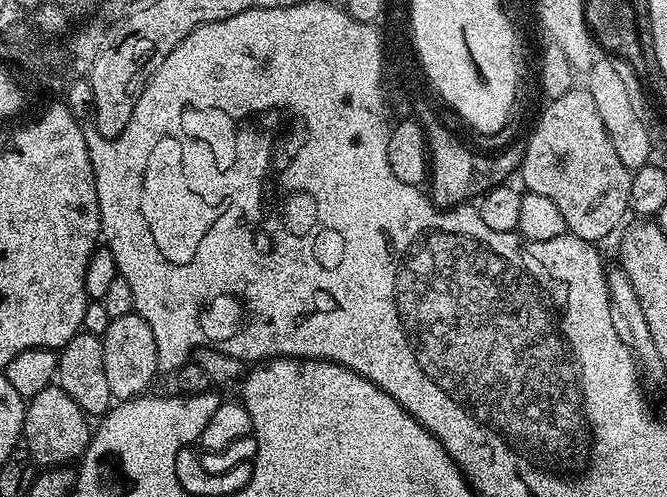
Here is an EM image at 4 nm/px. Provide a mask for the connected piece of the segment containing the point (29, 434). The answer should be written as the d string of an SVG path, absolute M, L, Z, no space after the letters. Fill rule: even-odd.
M59 386L42 390L42 394L34 394L34 398L27 401L22 444L37 465L68 466L79 461L92 441L92 434L89 417L84 415L78 402L74 402L74 398Z

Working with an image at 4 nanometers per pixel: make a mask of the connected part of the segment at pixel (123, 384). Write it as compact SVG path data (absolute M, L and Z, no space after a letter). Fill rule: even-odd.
M137 312L122 314L122 318L114 318L105 323L104 332L102 331L102 363L106 369L106 382L110 386L110 394L113 401L133 400L135 396L143 396L149 391L152 379L158 376L160 366L160 348L154 346L154 330Z

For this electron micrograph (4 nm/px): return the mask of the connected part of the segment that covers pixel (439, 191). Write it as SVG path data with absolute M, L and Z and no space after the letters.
M444 124L423 125L424 136L428 139L428 166L430 169L430 199L437 206L455 206L458 204L467 204L475 201L484 195L491 188L497 188L499 184L505 183L509 179L508 175L515 173L520 165L524 163L524 144L513 142L505 145L499 151L493 151L489 154L484 150L477 150L475 147L467 148L450 129Z

